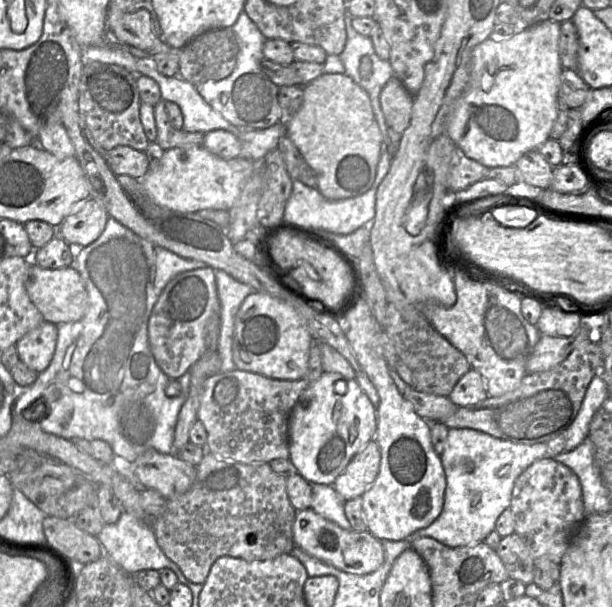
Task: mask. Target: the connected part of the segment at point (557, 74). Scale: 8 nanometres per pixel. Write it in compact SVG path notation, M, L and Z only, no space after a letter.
M545 18L529 27L515 27L515 33L510 38L493 39L489 37L474 47L471 57L471 73L468 86L453 104L446 123L446 133L456 146L464 152L465 156L488 168L514 166L524 154L531 150L538 150L538 148L550 138L550 132L558 117L557 100L563 70L558 52L560 23L561 22Z

